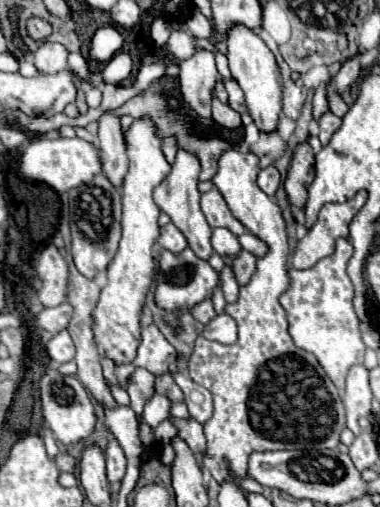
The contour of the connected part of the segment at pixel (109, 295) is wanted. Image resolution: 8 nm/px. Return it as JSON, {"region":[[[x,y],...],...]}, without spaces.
{"region":[[[150,117],[134,119],[134,123],[124,131],[128,147],[128,173],[122,183],[122,239],[114,261],[108,265],[108,285],[100,293],[100,301],[92,313],[92,333],[94,343],[102,357],[112,359],[118,365],[132,363],[136,359],[136,349],[142,341],[142,309],[154,277],[154,245],[160,237],[160,207],[152,199],[154,187],[170,173],[170,163],[162,153],[162,139]]]}

